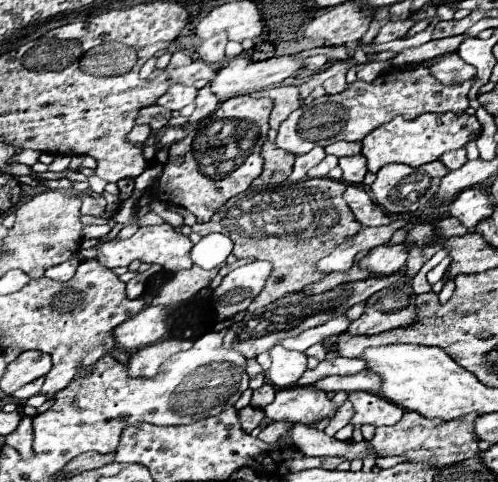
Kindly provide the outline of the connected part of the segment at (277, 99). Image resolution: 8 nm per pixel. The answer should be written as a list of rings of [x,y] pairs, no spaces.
[[[276,86],[276,88],[268,88],[268,90],[260,90],[252,96],[268,96],[274,102],[272,114],[270,114],[270,128],[278,128],[282,120],[286,120],[286,116],[290,112],[294,112],[300,106],[300,96],[298,96],[298,88],[296,86]]]

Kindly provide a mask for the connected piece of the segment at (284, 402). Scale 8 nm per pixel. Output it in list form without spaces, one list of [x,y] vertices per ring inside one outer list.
[[[284,388],[276,392],[272,404],[264,408],[266,416],[272,420],[318,424],[322,420],[332,420],[336,416],[336,404],[314,388]]]

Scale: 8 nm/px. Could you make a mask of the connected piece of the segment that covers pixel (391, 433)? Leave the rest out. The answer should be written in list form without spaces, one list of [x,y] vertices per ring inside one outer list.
[[[404,412],[402,420],[376,428],[376,436],[372,438],[372,446],[382,456],[406,456],[408,462],[426,462],[434,466],[448,466],[456,464],[460,460],[466,460],[468,456],[476,456],[478,450],[478,436],[474,432],[474,420],[480,414],[470,412],[466,416],[454,418],[454,420],[426,420],[424,416],[416,412]]]

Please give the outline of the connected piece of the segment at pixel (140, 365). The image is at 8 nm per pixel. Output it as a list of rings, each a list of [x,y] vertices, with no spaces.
[[[162,340],[148,348],[140,348],[130,356],[128,374],[132,378],[154,378],[160,366],[164,364],[164,360],[168,360],[172,354],[186,350],[190,346],[192,346],[190,340]]]

